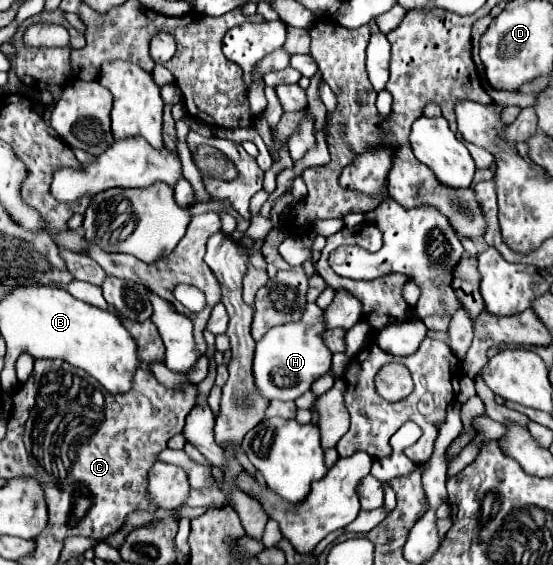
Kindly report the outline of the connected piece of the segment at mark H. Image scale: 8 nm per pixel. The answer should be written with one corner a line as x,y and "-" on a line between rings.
307,303
298,323
276,325
256,343
254,377
256,387
266,399
294,401
306,393
318,377
330,371
332,353
326,349
326,343
322,339
324,331
324,311
316,303

